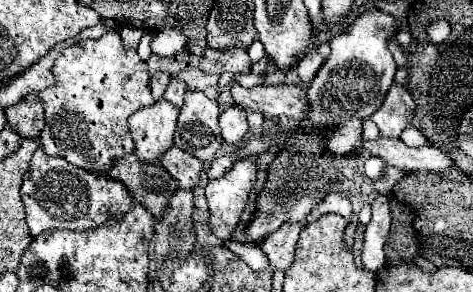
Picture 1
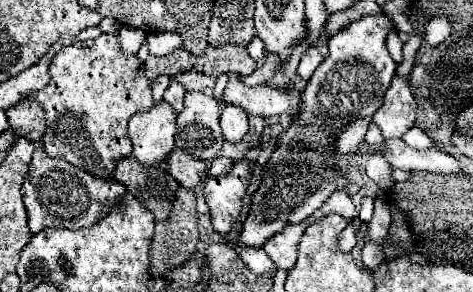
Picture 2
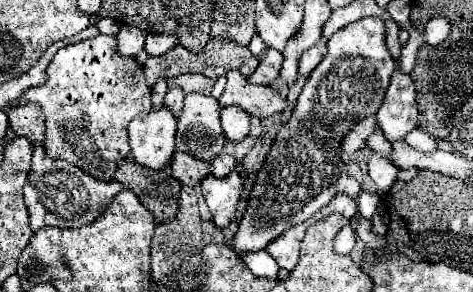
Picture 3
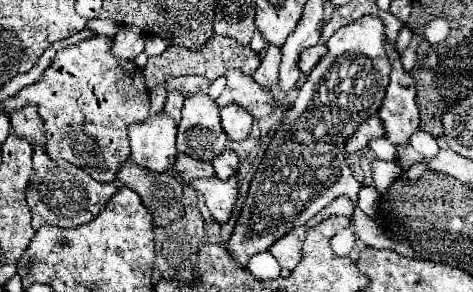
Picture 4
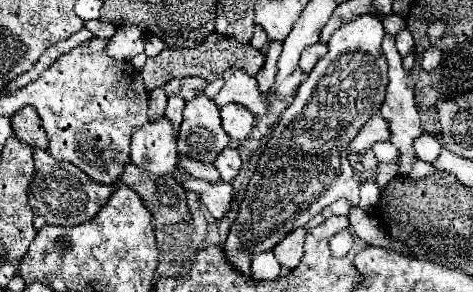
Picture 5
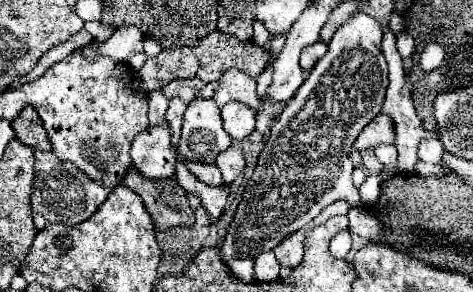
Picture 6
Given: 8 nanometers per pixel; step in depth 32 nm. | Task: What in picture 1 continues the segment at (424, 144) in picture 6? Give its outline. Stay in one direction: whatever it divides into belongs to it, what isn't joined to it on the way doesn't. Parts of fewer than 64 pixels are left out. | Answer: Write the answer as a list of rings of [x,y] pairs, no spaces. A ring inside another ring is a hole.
[[[408,126],[400,135],[400,139],[408,146],[420,146],[428,144],[428,139],[413,126]]]

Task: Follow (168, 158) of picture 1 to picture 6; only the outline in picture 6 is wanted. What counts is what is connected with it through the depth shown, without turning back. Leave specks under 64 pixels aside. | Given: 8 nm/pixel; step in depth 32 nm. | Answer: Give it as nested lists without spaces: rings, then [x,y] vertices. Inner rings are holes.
[[[184,160],[186,168],[202,182],[206,184],[214,184],[214,186],[220,186],[222,184],[222,176],[220,176],[220,170],[214,166],[214,164],[202,164],[202,162],[192,162],[192,160]]]

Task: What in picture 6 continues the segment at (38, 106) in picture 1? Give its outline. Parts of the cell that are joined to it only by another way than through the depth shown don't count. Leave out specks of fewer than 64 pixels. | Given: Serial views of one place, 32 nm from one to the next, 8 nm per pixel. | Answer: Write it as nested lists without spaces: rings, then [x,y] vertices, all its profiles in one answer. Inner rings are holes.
[[[32,106],[24,108],[16,120],[12,120],[12,128],[14,128],[14,134],[20,142],[28,144],[30,148],[34,150],[44,150],[44,152],[50,152],[50,140],[48,140],[48,134],[42,126],[42,120],[38,118],[38,114],[34,112]]]

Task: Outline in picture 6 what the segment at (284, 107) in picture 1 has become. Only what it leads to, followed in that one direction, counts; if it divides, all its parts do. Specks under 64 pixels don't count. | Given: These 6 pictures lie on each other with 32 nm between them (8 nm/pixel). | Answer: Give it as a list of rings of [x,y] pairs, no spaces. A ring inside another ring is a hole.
[[[228,68],[222,74],[222,84],[214,94],[214,102],[222,108],[228,102],[242,102],[250,106],[254,112],[262,112],[262,100],[256,94],[256,80],[246,76],[238,68]]]

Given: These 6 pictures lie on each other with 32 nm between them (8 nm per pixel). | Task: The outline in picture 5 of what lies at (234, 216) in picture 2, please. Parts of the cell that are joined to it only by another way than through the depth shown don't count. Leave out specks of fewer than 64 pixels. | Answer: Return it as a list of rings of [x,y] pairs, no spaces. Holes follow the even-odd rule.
[[[180,172],[180,182],[182,182],[182,186],[186,186],[188,190],[194,190],[202,198],[202,202],[206,204],[206,208],[210,210],[210,214],[216,220],[226,218],[232,198],[234,198],[234,186],[230,182],[196,180],[184,172]]]

